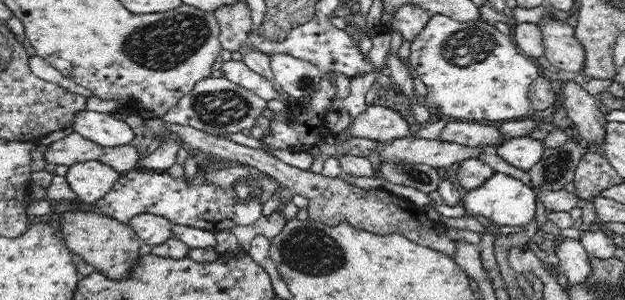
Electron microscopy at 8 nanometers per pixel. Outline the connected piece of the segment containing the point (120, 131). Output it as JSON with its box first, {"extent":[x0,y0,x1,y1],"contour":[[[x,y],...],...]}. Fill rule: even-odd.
{"extent":[73,109,134,146],"contour":[[[81,109],[73,114],[73,131],[98,145],[117,146],[128,144],[134,134],[132,128],[124,120],[114,118],[109,112]]]}

